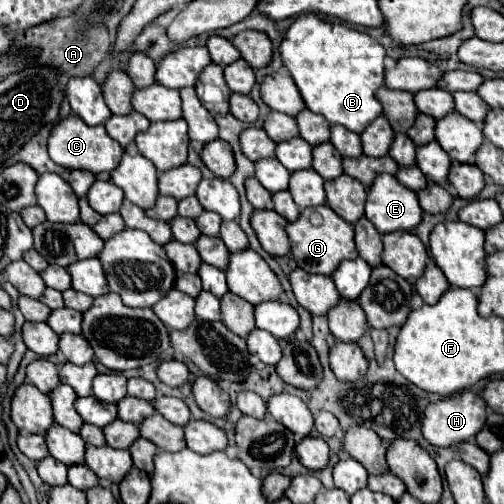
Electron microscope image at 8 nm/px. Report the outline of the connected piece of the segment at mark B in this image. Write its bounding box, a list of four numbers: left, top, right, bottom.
[280,14,384,134]

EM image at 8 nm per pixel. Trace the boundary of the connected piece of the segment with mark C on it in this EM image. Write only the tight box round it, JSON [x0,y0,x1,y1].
[48,116,124,174]

